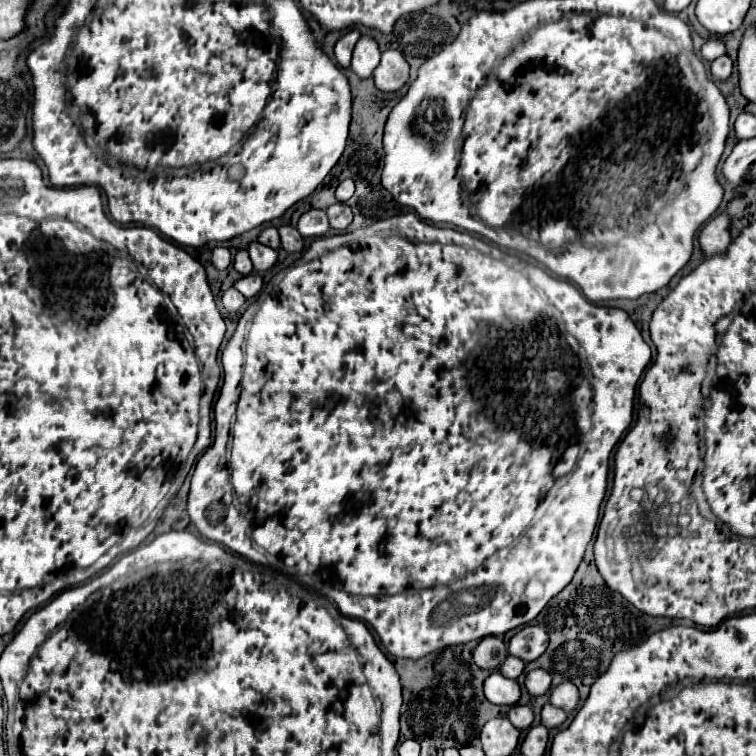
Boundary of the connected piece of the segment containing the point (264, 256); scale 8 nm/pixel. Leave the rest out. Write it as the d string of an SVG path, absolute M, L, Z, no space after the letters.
M257 241L249 243L247 251L251 255L255 271L265 271L265 269L269 269L277 261L277 251L271 249L271 247L267 247L267 245L261 245Z

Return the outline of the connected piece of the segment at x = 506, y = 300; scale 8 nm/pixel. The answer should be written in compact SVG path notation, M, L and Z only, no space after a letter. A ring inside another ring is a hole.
M405 213L405 215L397 215L391 219L381 219L374 221L373 225L351 231L343 232L333 237L321 237L315 239L311 249L307 253L315 253L317 257L307 262L295 263L285 270L276 274L273 283L269 283L259 295L255 303L251 303L239 318L239 325L235 335L231 337L231 341L227 343L221 363L223 363L223 371L225 371L225 379L223 379L223 387L219 393L219 399L215 403L215 423L217 423L217 431L215 431L215 441L211 443L211 447L201 455L201 459L195 465L193 477L191 477L191 489L189 489L189 499L187 499L187 513L193 521L193 525L199 529L199 533L215 543L221 543L225 547L229 547L231 551L261 563L261 557L267 559L269 563L277 561L281 563L281 567L287 567L291 571L295 571L301 579L301 583L309 585L311 589L315 589L321 595L331 597L339 611L347 617L353 619L361 619L367 621L379 635L379 639L383 641L385 649L395 655L395 657L409 657L409 659L419 659L425 657L427 653L433 653L435 649L445 649L447 645L459 645L459 643L469 643L469 641L479 641L483 637L489 635L503 635L515 627L527 625L529 621L533 621L541 609L573 579L585 549L591 541L596 531L599 519L599 507L605 499L605 491L607 491L607 475L609 475L609 457L613 447L621 441L623 433L629 429L631 421L633 421L633 403L635 403L635 387L645 371L645 367L651 363L651 347L645 343L645 339L641 337L639 329L635 327L635 323L631 321L631 317L617 307L601 307L601 305L593 305L591 301L587 301L583 297L581 291L577 291L569 281L559 279L551 269L547 269L541 261L537 261L535 257L529 255L527 251L517 251L517 249L509 249L509 247L499 247L493 241L484 240L481 237L472 236L467 232L461 232L450 227L435 227L435 225L427 225L421 219L417 219L417 215L413 213ZM491 321L493 325L499 325L499 333L495 333L495 341L491 343ZM549 369L549 383L551 383L551 393L547 393L547 385L543 385L543 373L547 373ZM231 417L239 417L235 423L235 437L233 437L233 459L227 463L225 457L225 447L227 447L227 439L229 439L229 423ZM527 585L533 585L533 597L527 595Z

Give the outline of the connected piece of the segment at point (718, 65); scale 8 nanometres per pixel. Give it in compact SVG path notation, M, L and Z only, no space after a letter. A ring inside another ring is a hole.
M723 55L723 57L719 57L719 59L709 63L709 71L711 71L711 75L715 79L717 77L729 77L731 71L733 71L733 61L727 55Z

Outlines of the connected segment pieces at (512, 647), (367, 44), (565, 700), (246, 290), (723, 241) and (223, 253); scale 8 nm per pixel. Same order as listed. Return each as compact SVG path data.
M527 625L519 633L515 633L509 641L509 655L519 657L521 661L529 663L535 661L545 653L549 645L547 633L537 625Z
M361 37L353 51L351 69L359 75L359 79L367 79L373 75L375 67L379 65L379 57L381 57L381 51L377 43L371 37Z
M563 681L561 685L551 689L549 703L567 711L567 713L571 713L577 707L577 701L579 701L579 693L577 693L577 687L571 681Z
M249 273L249 275L235 281L235 289L239 293L243 293L243 297L247 297L247 299L255 297L261 291L261 285L263 285L263 281L261 281L259 273Z
M717 215L713 217L699 233L699 247L705 257L713 257L717 253L727 253L727 247L731 243L729 235L729 217L727 215Z
M215 247L211 261L213 261L213 265L215 265L217 269L225 269L225 267L231 263L231 253L229 253L229 249L225 249L225 247Z

